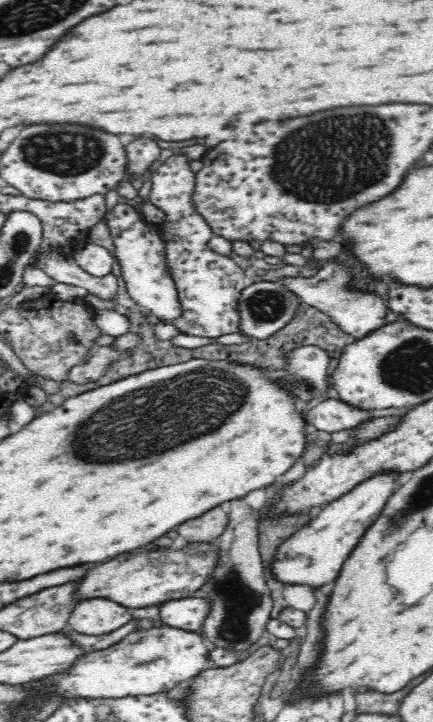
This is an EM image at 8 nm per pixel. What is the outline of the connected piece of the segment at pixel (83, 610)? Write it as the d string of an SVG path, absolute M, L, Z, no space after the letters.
M90 598L74 608L68 628L84 636L104 636L126 626L130 620L132 616L126 606L106 598Z

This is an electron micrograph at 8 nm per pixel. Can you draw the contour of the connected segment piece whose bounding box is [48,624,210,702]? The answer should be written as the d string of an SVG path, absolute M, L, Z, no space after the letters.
M154 624L150 630L138 630L136 634L126 636L120 644L114 644L106 650L100 652L92 652L86 658L82 658L78 662L78 666L74 666L70 670L70 674L58 674L58 676L50 676L48 682L58 686L58 692L54 692L52 696L60 696L62 702L70 700L72 696L86 696L86 698L120 698L120 696L138 696L138 694L154 694L154 692L162 692L162 690L172 690L176 684L180 682L188 682L192 680L196 674L204 672L208 666L208 648L204 644L204 634L192 634L192 632L184 632L172 626L160 626Z

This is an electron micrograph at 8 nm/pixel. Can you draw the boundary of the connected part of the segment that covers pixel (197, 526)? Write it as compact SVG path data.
M222 506L212 508L210 512L184 522L178 526L178 534L184 536L186 540L196 540L196 542L206 542L212 538L218 538L226 526L228 526L228 512L222 510Z

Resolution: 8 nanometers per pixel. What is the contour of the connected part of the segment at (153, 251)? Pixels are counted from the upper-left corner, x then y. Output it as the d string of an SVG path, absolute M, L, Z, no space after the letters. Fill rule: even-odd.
M118 204L114 212L106 214L108 226L112 232L112 240L116 250L112 252L122 270L122 278L126 282L126 290L134 302L144 308L144 312L156 316L160 322L176 324L184 318L182 298L178 298L178 284L174 282L174 268L168 258L168 244L162 240L158 226L148 224L144 216L130 204Z

